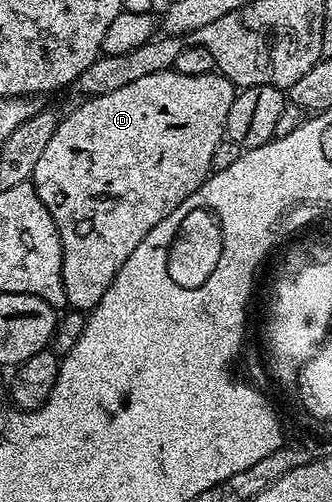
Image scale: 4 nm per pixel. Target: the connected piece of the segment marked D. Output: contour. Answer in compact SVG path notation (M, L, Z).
M165 69L156 75L144 75L144 79L136 79L136 83L128 83L128 87L120 87L120 91L112 91L108 95L86 99L78 110L72 111L71 114L59 120L52 139L48 139L48 147L44 147L44 151L36 163L32 184L40 203L44 203L44 207L48 207L48 215L52 215L52 219L56 223L56 231L60 235L64 295L66 305L71 310L89 311L98 306L104 291L108 291L112 279L118 274L120 267L124 267L128 255L132 255L132 251L136 251L136 247L140 247L144 235L148 235L148 231L152 231L152 227L156 227L156 223L160 223L160 219L172 215L172 211L176 211L176 207L180 207L180 203L184 203L184 199L188 199L188 195L192 195L204 184L212 172L210 167L212 154L226 137L226 120L228 111L232 111L235 96L236 86L217 71L204 75L180 75L173 69Z

